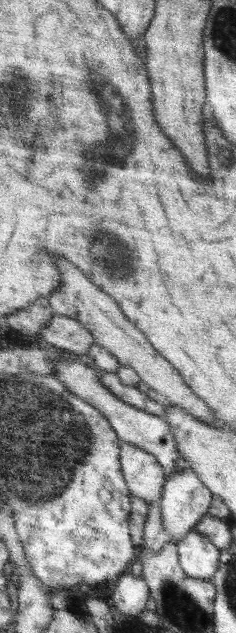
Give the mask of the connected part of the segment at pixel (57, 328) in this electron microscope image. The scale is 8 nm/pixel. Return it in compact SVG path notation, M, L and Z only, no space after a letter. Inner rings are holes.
M64 315L53 316L46 328L42 328L40 338L63 352L79 357L85 357L94 343L93 334L81 322Z

